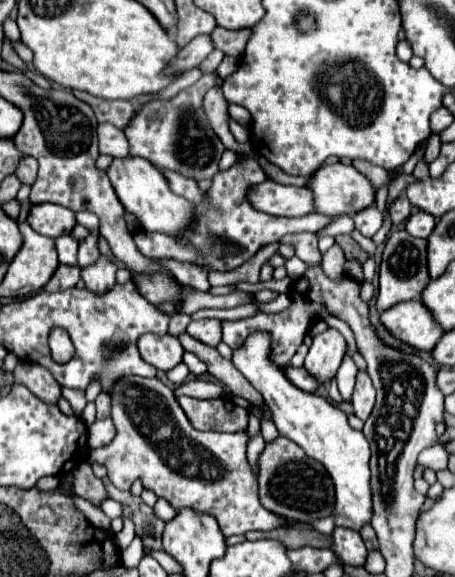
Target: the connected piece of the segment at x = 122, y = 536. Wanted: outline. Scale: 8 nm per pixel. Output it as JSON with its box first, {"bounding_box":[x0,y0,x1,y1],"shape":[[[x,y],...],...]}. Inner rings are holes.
{"bounding_box":[115,517,136,550],"shape":[[[124,517],[123,520],[124,527],[115,537],[115,543],[117,543],[117,546],[121,550],[126,549],[136,536],[135,525],[132,518]]]}

